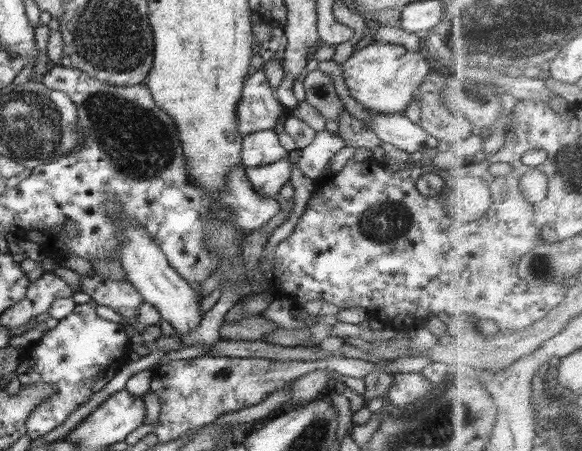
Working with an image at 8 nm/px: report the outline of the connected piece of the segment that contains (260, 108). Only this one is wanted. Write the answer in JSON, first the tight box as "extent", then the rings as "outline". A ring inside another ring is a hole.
{"extent":[237,71,285,135],"outline":[[[257,71],[243,83],[242,98],[237,107],[239,131],[247,135],[254,131],[273,130],[285,110],[265,73]]]}

